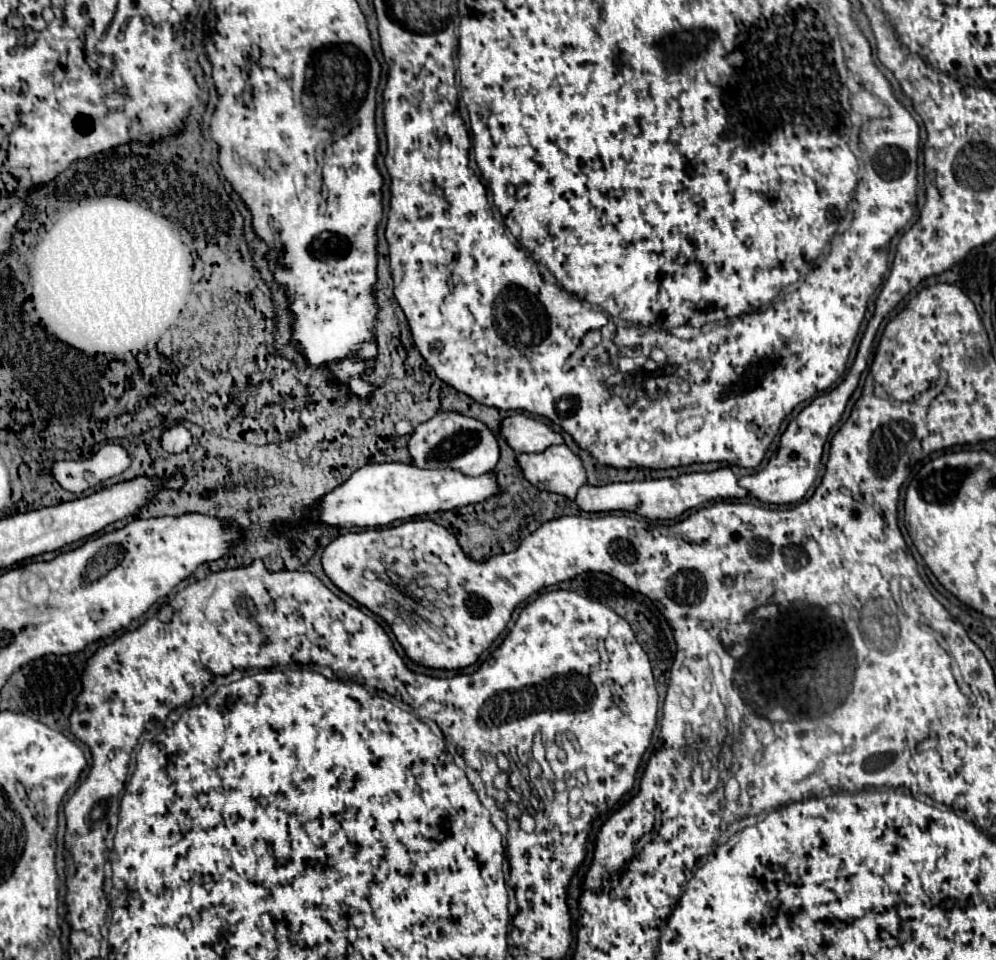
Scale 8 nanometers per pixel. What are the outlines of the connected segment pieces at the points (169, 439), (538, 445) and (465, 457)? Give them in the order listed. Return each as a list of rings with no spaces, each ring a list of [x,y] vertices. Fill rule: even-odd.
[[[179,424],[179,426],[173,426],[171,430],[165,430],[163,436],[161,436],[161,442],[163,442],[163,448],[167,452],[179,454],[179,452],[183,452],[191,444],[191,434],[187,432],[187,428],[183,428]]]
[[[525,414],[507,416],[501,424],[501,434],[507,438],[509,446],[521,454],[521,452],[543,452],[549,446],[563,444],[563,436],[549,428],[547,424],[529,418]]]
[[[439,412],[419,424],[409,440],[409,450],[419,468],[455,468],[467,476],[491,472],[499,462],[499,444],[487,424],[459,412]]]

